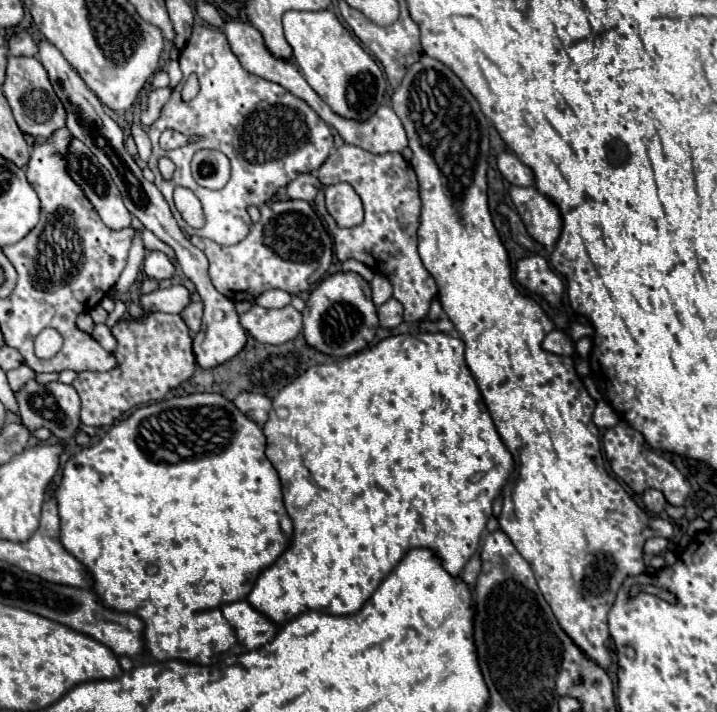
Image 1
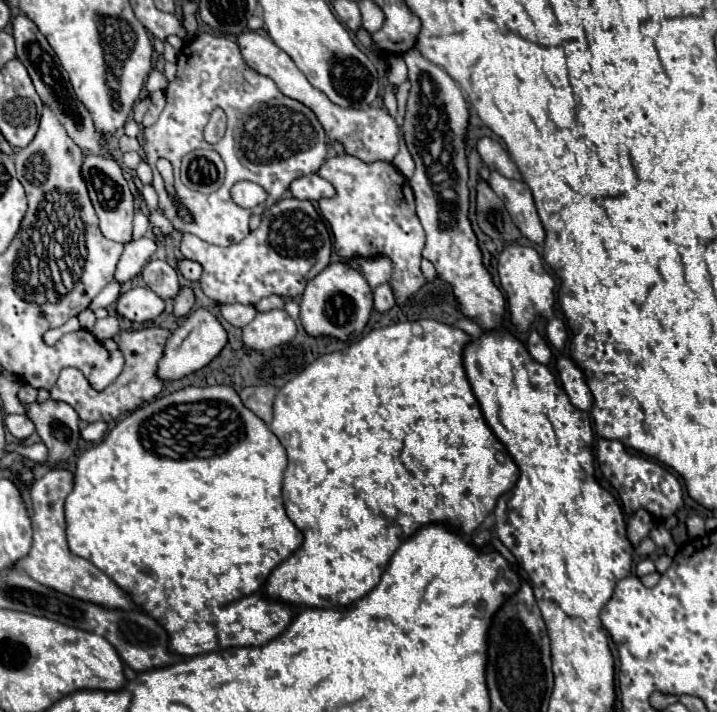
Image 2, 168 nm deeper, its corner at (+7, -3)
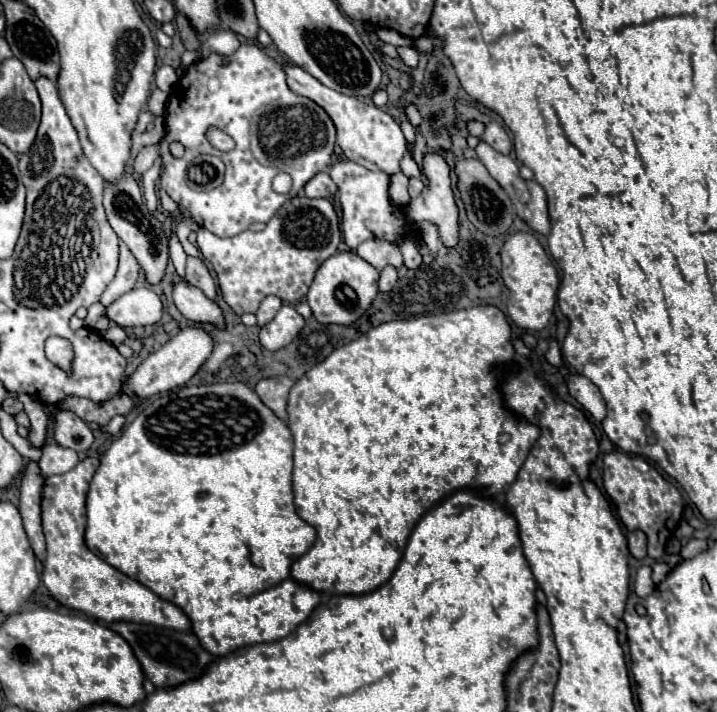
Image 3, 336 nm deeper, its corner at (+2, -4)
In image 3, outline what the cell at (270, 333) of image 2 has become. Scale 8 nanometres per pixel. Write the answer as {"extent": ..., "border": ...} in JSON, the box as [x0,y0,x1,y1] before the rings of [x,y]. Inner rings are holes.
{"extent":[260,305,304,351],"border":[[[284,305],[278,315],[260,329],[260,345],[266,351],[276,351],[292,343],[292,339],[304,327],[304,319],[294,311],[292,305]]]}

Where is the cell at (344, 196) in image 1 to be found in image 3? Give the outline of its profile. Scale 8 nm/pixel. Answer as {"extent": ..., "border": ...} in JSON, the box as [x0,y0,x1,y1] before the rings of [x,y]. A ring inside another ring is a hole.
{"extent":[304,173,334,199],"border":[[[318,173],[318,175],[314,175],[304,185],[306,197],[322,197],[322,199],[328,199],[328,197],[332,197],[332,189],[334,189],[334,183],[332,183],[332,179],[330,179],[328,173]]]}

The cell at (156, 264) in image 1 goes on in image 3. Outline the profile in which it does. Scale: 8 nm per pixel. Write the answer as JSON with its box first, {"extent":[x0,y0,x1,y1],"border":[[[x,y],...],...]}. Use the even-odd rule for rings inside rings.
{"extent":[172,281,224,327],"border":[[[178,281],[172,285],[172,299],[178,311],[196,323],[214,323],[218,327],[224,327],[222,309],[202,295],[196,287],[190,287],[186,281]]]}

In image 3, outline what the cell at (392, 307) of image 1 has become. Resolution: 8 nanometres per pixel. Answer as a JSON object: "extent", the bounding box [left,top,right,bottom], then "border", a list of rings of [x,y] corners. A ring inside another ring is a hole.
{"extent":[378,267,396,293],"border":[[[384,267],[384,269],[380,271],[378,285],[380,285],[380,291],[382,291],[382,293],[390,293],[392,287],[396,285],[396,269],[394,269],[394,267]]]}

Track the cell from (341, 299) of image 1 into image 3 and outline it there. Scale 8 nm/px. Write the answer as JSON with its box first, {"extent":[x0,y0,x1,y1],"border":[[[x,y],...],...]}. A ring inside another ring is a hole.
{"extent":[306,251,378,325],"border":[[[354,251],[336,253],[316,271],[314,283],[306,295],[308,305],[318,323],[324,325],[354,325],[372,305],[378,295],[378,271],[358,257]]]}

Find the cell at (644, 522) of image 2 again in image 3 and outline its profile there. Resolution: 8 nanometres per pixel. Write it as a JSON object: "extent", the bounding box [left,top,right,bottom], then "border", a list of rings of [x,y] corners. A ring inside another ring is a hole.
{"extent":[628,531,646,559],"border":[[[632,531],[628,533],[628,549],[636,559],[644,559],[646,557],[646,533],[642,531]]]}

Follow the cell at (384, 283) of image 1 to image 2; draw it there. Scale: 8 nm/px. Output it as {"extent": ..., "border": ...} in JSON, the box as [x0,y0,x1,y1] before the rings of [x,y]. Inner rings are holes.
{"extent":[355,254,393,288],"border":[[[379,254],[377,258],[355,258],[355,262],[359,264],[359,268],[371,288],[375,288],[383,282],[389,282],[389,278],[393,274],[393,262],[389,262],[389,258],[385,258],[385,254]]]}

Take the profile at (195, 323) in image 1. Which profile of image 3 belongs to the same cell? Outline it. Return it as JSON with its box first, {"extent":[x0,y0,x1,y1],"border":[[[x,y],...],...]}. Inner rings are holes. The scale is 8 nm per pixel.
{"extent":[186,257,218,299],"border":[[[188,257],[188,263],[186,263],[186,283],[198,287],[208,299],[214,299],[218,293],[216,293],[216,285],[214,285],[214,279],[208,271],[208,267],[202,263],[200,257]]]}

